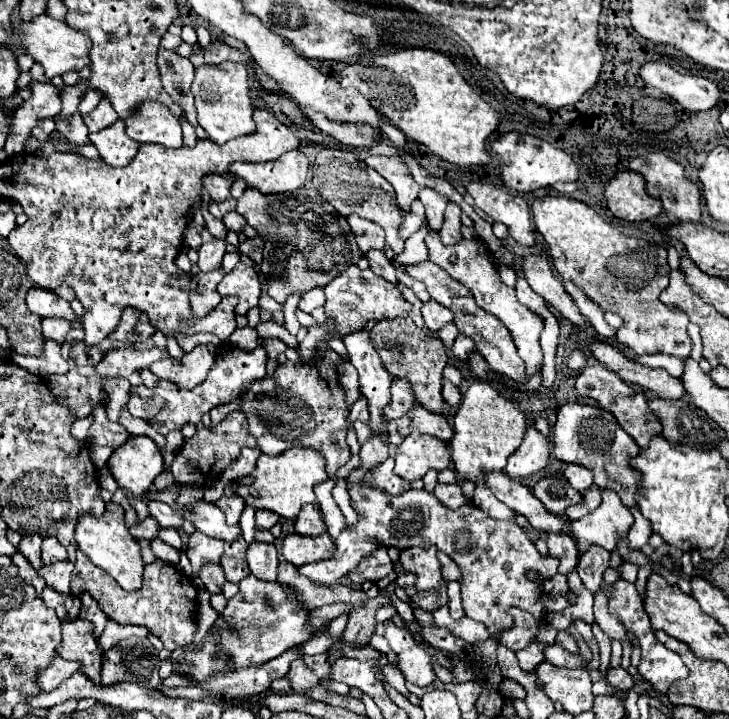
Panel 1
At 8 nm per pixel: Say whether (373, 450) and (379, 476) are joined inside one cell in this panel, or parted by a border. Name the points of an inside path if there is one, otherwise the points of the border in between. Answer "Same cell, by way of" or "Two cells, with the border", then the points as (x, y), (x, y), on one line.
Two cells, with the border (358, 484), (359, 480), (363, 478), (367, 470), (377, 467), (378, 465), (380, 465), (381, 462), (384, 462), (389, 457)

